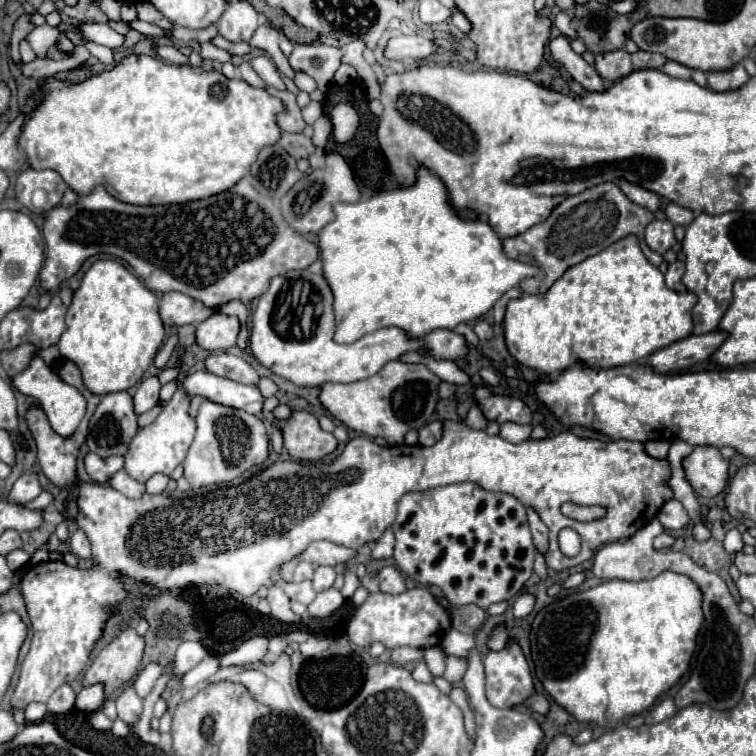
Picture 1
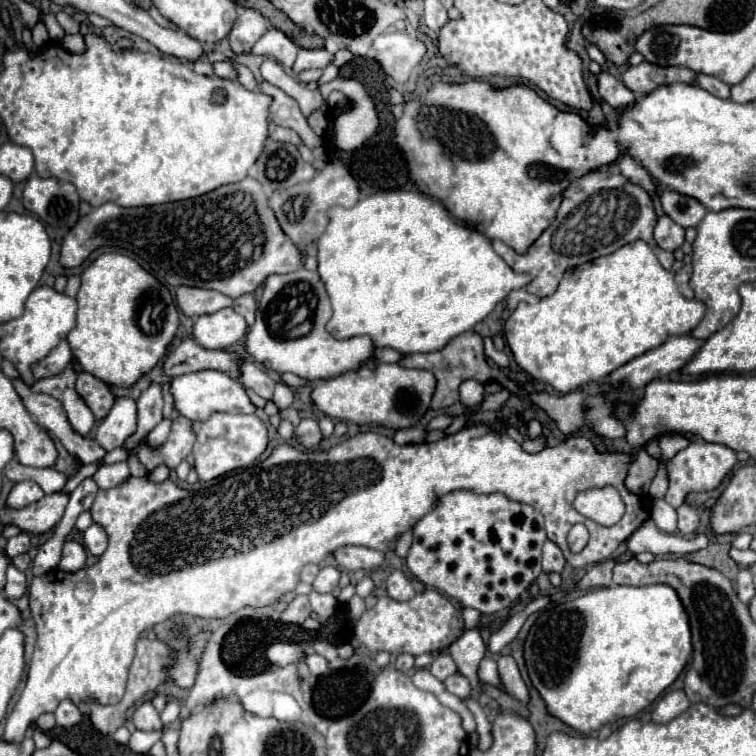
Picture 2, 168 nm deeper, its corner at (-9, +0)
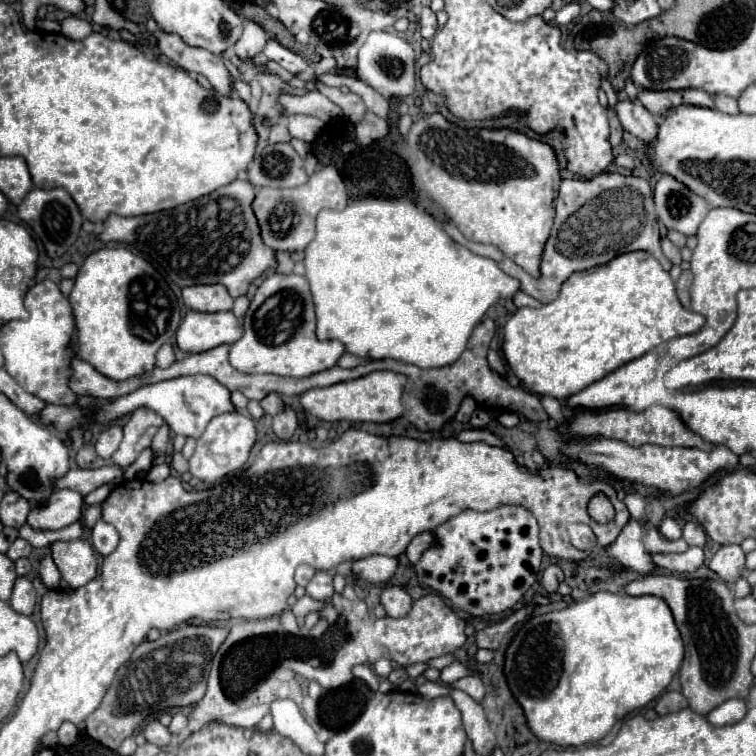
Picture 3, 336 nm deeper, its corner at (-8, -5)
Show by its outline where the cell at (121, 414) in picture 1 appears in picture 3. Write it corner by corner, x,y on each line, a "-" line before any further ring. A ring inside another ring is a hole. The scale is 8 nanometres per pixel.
111,425
107,427
95,441
95,451
101,459
109,459
115,451
117,451
117,445
121,443
121,437
123,437
123,431
119,425

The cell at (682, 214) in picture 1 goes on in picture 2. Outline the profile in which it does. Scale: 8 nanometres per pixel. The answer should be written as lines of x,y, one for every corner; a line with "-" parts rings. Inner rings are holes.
664,190
660,194
660,200
662,200
662,208
664,212
680,226
684,228
690,228
690,226
696,226
702,216
706,216
706,208
694,200
694,198
688,198
688,196
682,196
678,192
672,192
672,190

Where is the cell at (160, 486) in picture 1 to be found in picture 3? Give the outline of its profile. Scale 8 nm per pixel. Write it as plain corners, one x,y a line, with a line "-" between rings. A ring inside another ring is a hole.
161,463
161,465
157,465
157,467
153,467
153,469
149,471
147,479
149,479
151,483
161,483
161,481
165,481
169,475
171,475
169,465
167,465
167,463

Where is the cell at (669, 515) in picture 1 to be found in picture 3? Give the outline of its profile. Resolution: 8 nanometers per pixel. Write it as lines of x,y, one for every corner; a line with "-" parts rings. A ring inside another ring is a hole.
695,521
685,523
685,527
683,527
683,539
685,539
691,547
693,547
693,545
705,547
705,543
707,543
707,535
705,535
703,527
701,527
699,523
695,523

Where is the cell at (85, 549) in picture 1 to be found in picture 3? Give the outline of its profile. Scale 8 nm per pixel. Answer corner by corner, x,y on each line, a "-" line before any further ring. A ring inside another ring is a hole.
97,521
97,525
93,527
93,547
97,553
101,555
109,555
117,545
119,545
119,533
117,529
113,529
113,525
105,523
105,521

